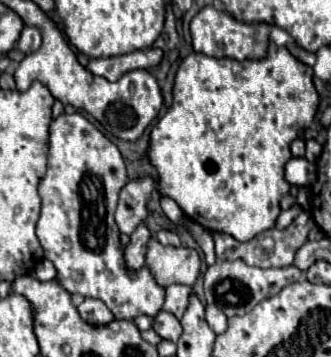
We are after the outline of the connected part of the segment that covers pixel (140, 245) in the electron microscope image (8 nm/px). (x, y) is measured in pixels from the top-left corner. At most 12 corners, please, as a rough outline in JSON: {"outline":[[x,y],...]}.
{"outline":[[142,223],[130,235],[124,251],[128,269],[146,263],[146,245],[152,233]]}

